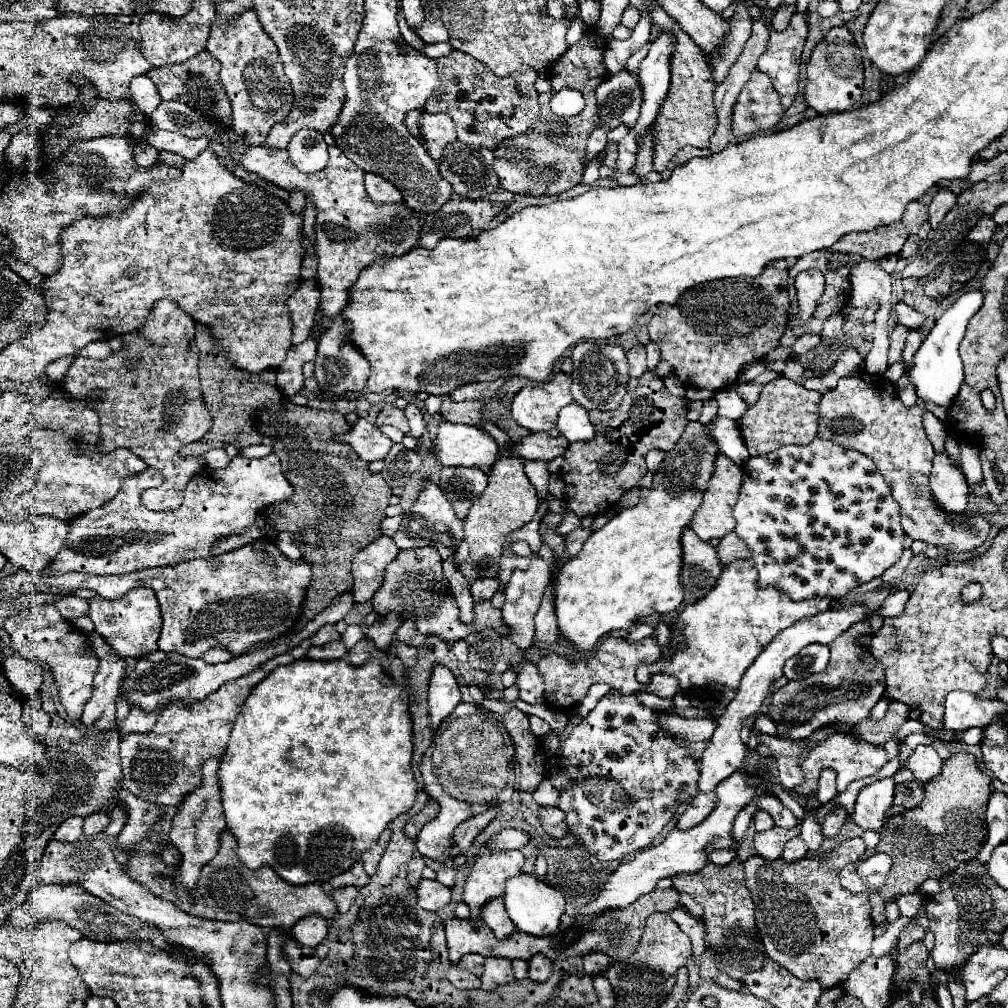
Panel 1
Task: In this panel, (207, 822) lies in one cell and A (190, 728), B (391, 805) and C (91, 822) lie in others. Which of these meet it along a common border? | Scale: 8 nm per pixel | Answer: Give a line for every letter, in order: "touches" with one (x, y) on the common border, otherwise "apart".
A: touches (201, 778)
B: touches (219, 794)
C: apart

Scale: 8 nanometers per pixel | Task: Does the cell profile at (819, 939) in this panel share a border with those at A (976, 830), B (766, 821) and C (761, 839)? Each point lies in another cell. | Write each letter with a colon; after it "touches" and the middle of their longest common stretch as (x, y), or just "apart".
A: touches (870, 910)
B: apart
C: touches (768, 858)

